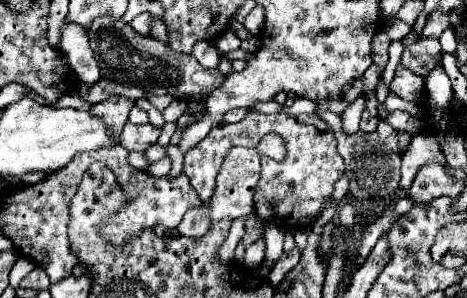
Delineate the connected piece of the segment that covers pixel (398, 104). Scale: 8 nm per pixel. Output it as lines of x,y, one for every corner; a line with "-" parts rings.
392,93
388,95
384,104
386,105
386,109
391,112
394,110
402,110
412,114
412,116
418,116
419,114
417,104
404,100

